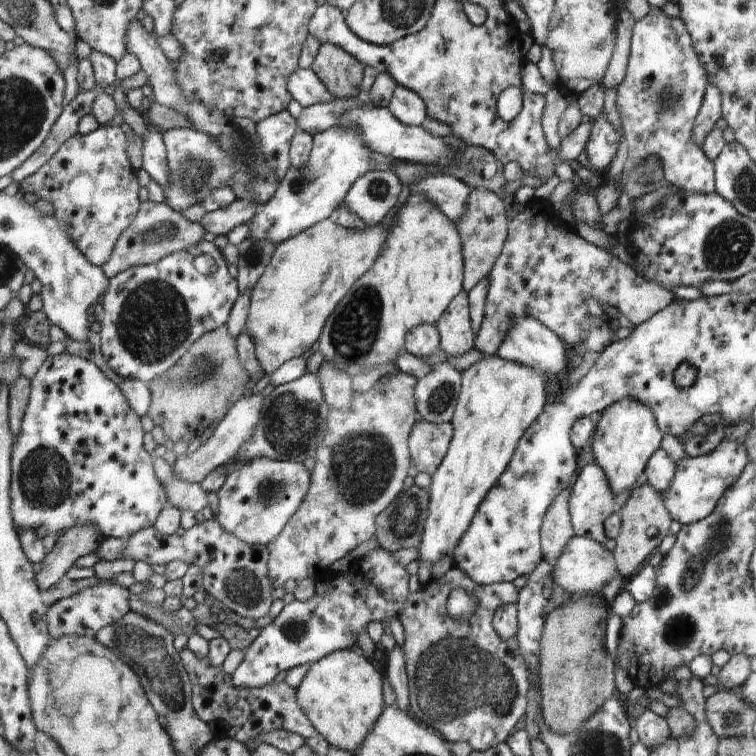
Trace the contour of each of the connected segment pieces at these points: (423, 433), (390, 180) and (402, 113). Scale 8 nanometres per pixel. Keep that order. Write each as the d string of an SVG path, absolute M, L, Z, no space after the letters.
M416 422L412 430L412 464L418 473L432 476L448 452L453 426L448 423Z
M371 168L355 182L342 204L346 204L348 210L369 227L386 218L386 214L396 206L400 192L399 175Z
M400 85L394 86L387 107L402 124L408 126L420 126L427 117L426 105L420 95Z

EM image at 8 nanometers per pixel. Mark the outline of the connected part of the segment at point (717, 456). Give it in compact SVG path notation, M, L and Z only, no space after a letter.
M750 414L743 417L738 424L726 423L724 437L714 450L705 455L697 457L687 455L677 460L676 474L664 492L667 509L672 518L676 518L681 525L687 525L698 522L714 512L723 494L742 476L750 461L744 442L752 427L753 420Z

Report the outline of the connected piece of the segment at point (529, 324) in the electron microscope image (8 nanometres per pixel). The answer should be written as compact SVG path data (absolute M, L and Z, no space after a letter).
M532 316L516 318L516 322L512 325L512 332L508 333L496 355L510 360L510 362L520 362L524 366L544 370L544 374L558 376L568 368L568 352L554 331L546 328L546 324L540 324L540 321L540 319L532 318Z

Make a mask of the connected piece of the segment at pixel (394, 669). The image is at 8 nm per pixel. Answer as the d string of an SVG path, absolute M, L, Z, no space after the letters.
M399 642L389 655L386 677L396 695L396 704L400 710L409 712L409 678L406 670L405 654Z

